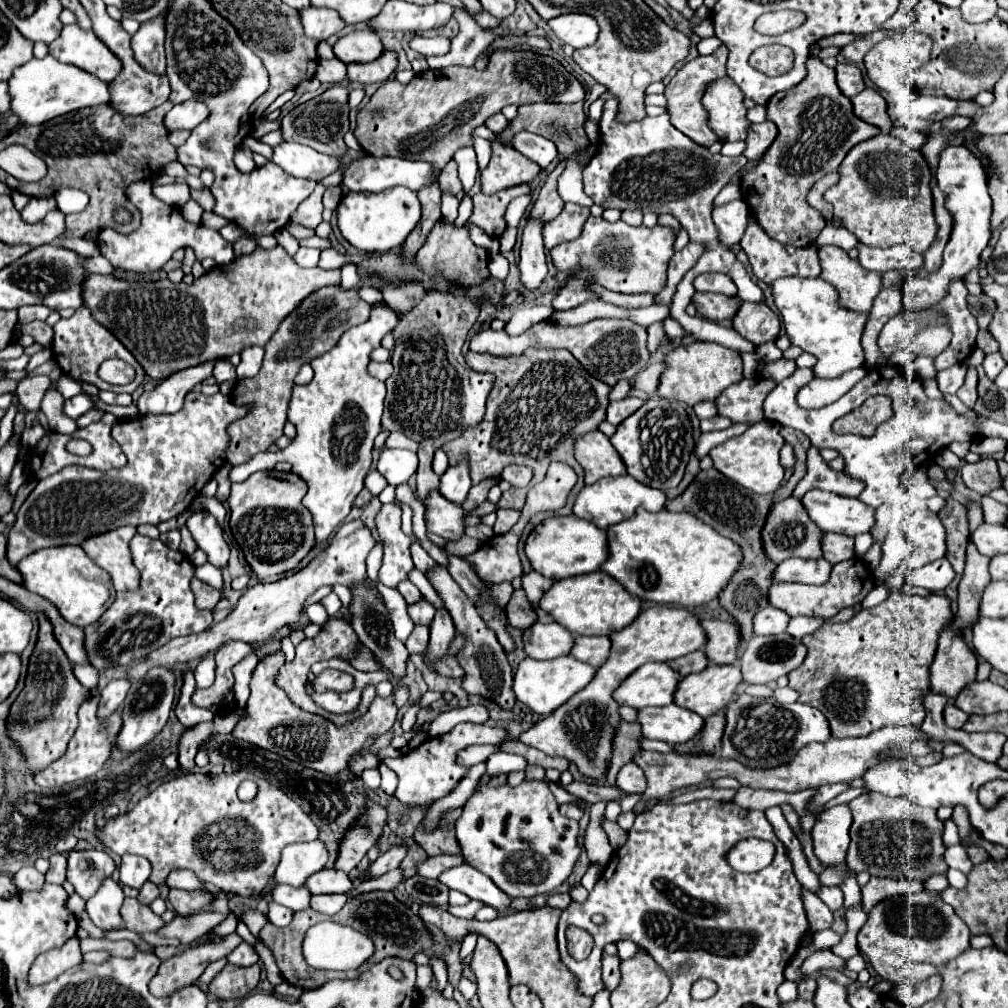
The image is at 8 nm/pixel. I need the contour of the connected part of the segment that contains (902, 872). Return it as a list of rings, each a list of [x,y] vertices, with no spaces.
[[[866,791],[848,803],[852,811],[850,847],[846,863],[852,871],[866,871],[872,877],[928,881],[932,875],[946,875],[944,863],[944,823],[936,817],[936,809],[920,807],[906,797],[888,797]]]

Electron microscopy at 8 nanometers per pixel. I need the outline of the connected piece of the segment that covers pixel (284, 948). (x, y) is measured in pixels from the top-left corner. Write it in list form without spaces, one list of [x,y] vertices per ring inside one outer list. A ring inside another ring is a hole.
[[[306,909],[306,911],[300,911],[300,913],[294,913],[294,921],[288,925],[288,927],[276,927],[272,923],[266,923],[262,927],[262,931],[258,933],[258,937],[262,939],[262,943],[272,951],[274,959],[276,959],[276,965],[282,973],[282,977],[290,983],[290,985],[296,985],[296,987],[302,987],[302,989],[312,989],[312,987],[320,987],[324,985],[326,981],[334,979],[334,977],[356,977],[360,975],[360,969],[358,971],[350,971],[350,973],[338,973],[338,971],[318,971],[318,969],[312,969],[308,967],[308,963],[304,963],[304,955],[302,955],[302,939],[304,939],[304,933],[308,931],[308,927],[316,925],[318,923],[318,913],[314,909]]]

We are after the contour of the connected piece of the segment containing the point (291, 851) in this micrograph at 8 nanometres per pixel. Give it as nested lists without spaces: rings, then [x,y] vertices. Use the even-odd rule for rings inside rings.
[[[310,841],[310,843],[294,843],[288,845],[282,851],[282,861],[274,873],[274,885],[292,885],[292,887],[302,887],[304,881],[324,869],[328,859],[328,851],[324,847],[324,843]]]

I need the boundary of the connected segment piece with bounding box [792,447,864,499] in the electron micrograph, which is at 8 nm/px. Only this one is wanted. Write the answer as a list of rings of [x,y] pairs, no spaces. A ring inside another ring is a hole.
[[[812,447],[808,451],[808,473],[798,481],[792,495],[800,499],[806,491],[810,491],[814,487],[834,491],[840,495],[848,495],[848,497],[856,497],[864,491],[864,481],[848,477],[844,471],[830,469],[828,463],[820,457],[818,449]]]

